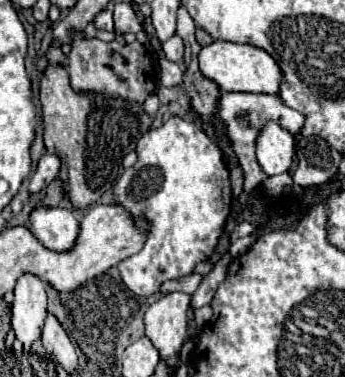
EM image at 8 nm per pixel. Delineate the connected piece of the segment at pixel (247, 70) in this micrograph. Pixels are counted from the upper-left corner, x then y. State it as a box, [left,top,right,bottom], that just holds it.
[199,40,283,94]

